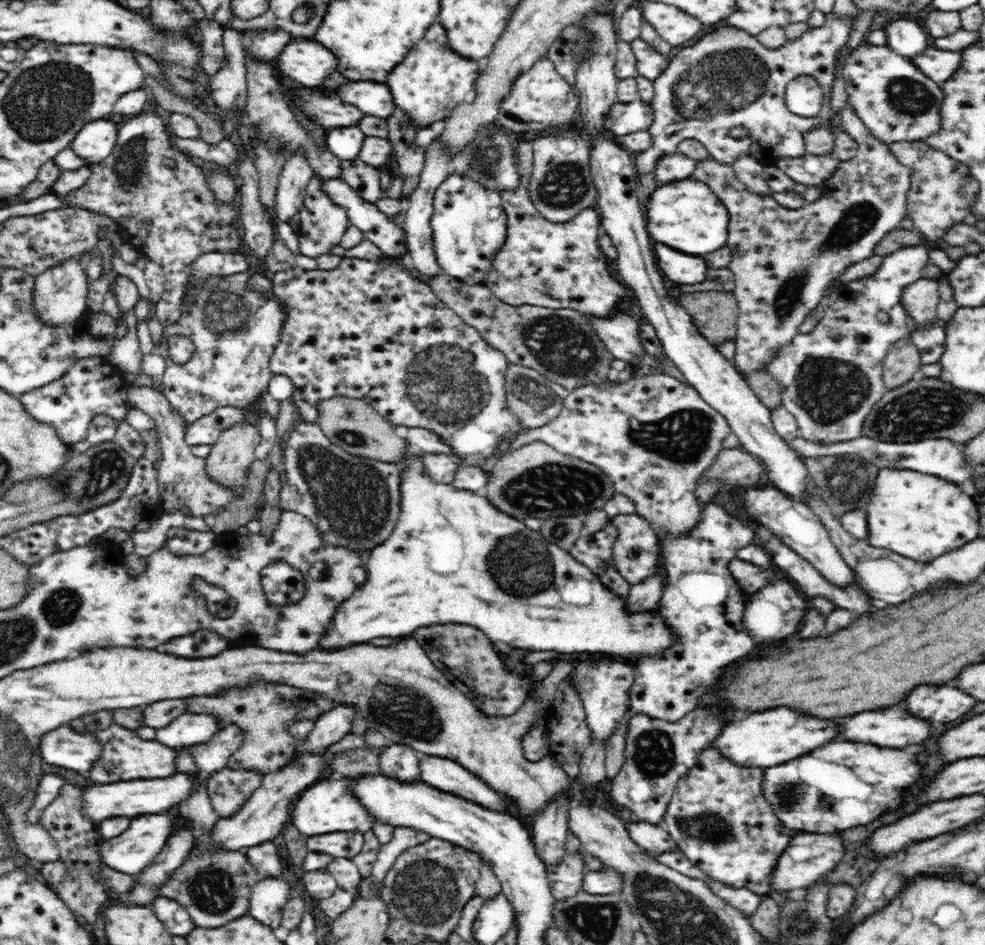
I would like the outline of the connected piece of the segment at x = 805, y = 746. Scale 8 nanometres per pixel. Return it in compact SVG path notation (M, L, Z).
M774 708L766 712L750 714L744 720L738 720L726 728L722 728L712 742L717 752L734 762L738 767L762 769L776 767L785 761L804 756L836 738L836 728L832 728L832 720L812 720L812 716L796 716L792 708Z

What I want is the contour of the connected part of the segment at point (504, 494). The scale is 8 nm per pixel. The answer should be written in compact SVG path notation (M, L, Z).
M541 441L525 444L498 458L483 493L498 509L518 520L581 516L602 509L616 493L614 482L596 465L576 460Z

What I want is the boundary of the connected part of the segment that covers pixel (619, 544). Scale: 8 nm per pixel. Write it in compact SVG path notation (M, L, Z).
M636 512L634 514L611 516L611 518L609 519L609 522L612 526L616 527L617 536L618 536L618 538L614 539L614 542L612 543L612 548L611 548L612 564L614 565L614 569L616 569L616 571L618 571L618 573L622 576L622 578L624 578L624 580L626 580L626 582L628 582L628 584L631 584L631 585L640 584L641 581L644 581L646 578L656 576L656 574L661 574L661 576L662 576L662 574L665 574L665 579L666 579L666 573L664 573L664 571L662 571L661 564L659 564L660 555L659 555L659 550L658 550L656 532L654 532L654 530L652 530L652 527L649 526L648 520L646 520L644 517L640 516Z

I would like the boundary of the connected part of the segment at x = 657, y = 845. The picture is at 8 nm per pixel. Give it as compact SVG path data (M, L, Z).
M633 821L626 828L632 841L646 851L658 856L670 851L679 852L678 844L669 836L664 825Z

